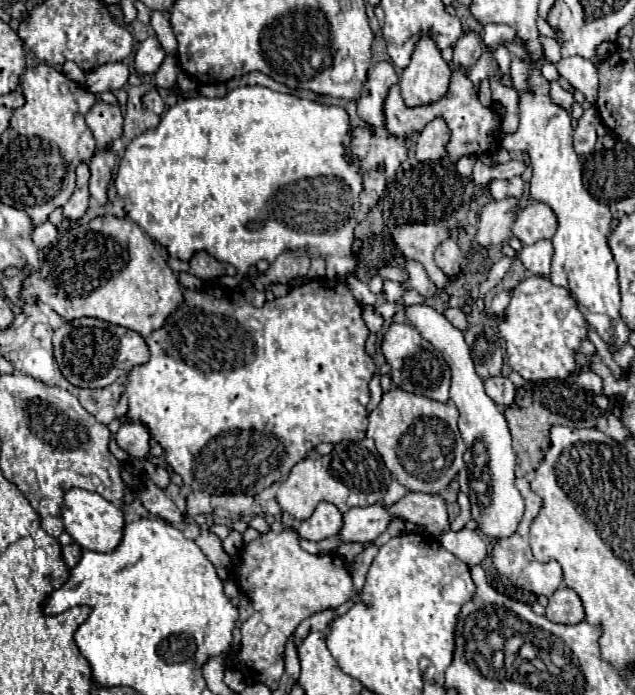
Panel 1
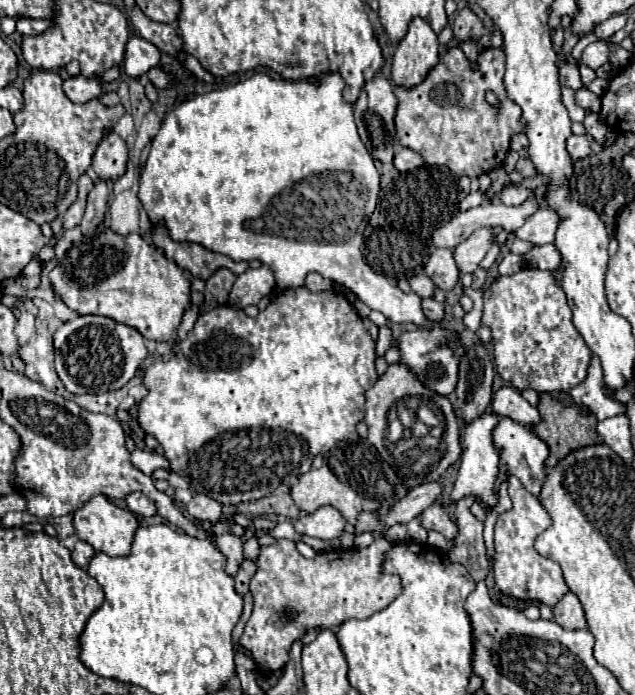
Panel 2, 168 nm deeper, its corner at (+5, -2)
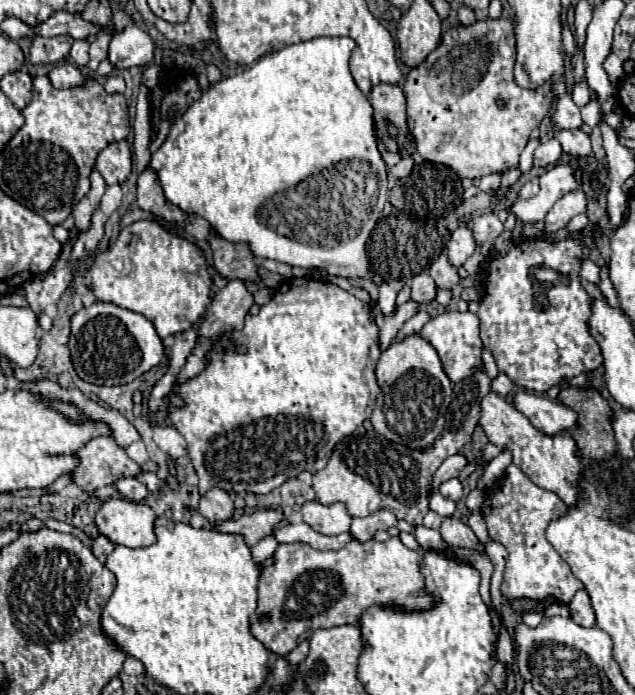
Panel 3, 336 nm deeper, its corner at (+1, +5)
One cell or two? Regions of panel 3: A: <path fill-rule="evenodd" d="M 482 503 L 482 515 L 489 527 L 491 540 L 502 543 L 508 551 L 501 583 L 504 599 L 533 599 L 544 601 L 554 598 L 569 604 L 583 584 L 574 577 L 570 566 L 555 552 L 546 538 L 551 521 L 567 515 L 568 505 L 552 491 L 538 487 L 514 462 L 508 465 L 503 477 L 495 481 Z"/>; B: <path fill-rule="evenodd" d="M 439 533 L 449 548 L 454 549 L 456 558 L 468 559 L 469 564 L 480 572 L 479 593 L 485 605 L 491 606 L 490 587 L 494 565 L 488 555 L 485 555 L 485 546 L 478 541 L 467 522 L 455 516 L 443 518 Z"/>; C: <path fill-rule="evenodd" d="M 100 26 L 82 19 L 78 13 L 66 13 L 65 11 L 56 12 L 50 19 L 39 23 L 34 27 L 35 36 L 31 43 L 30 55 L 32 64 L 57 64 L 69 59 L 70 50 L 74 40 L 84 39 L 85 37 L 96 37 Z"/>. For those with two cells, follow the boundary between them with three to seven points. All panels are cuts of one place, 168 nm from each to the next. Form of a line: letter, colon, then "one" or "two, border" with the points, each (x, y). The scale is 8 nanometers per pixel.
A: one
B: two, border (454, 549), (456, 547), (467, 548), (484, 553)
C: two, border (35, 36), (50, 37), (57, 34), (67, 34), (74, 39)

